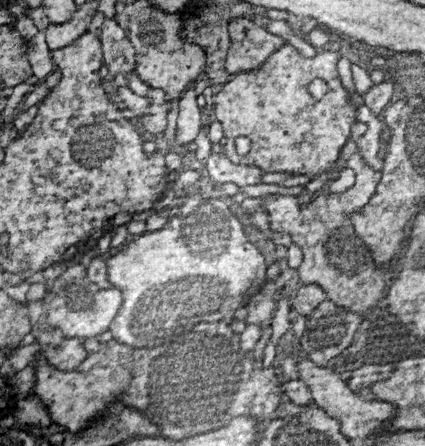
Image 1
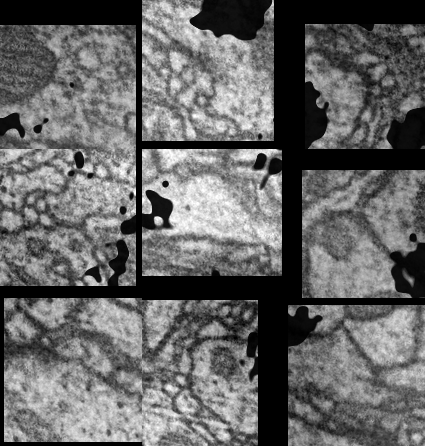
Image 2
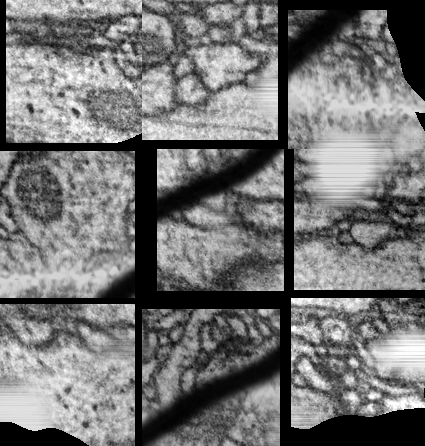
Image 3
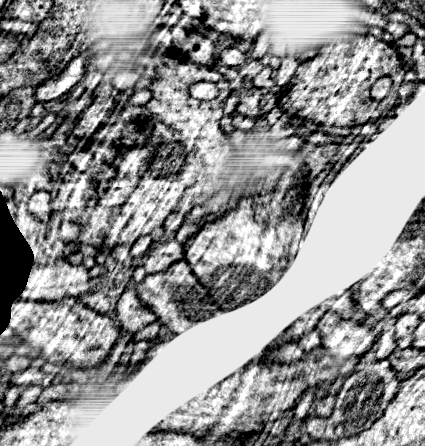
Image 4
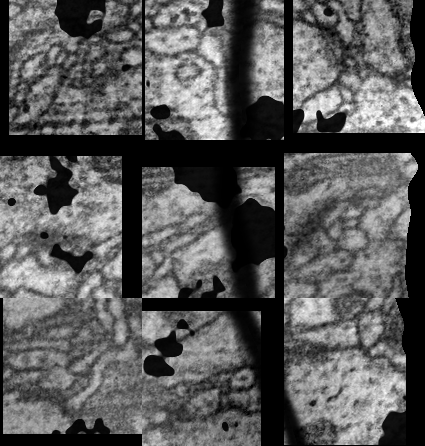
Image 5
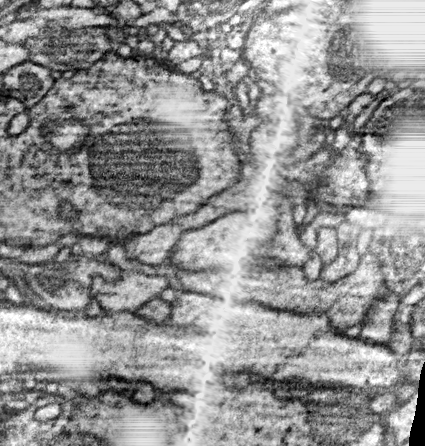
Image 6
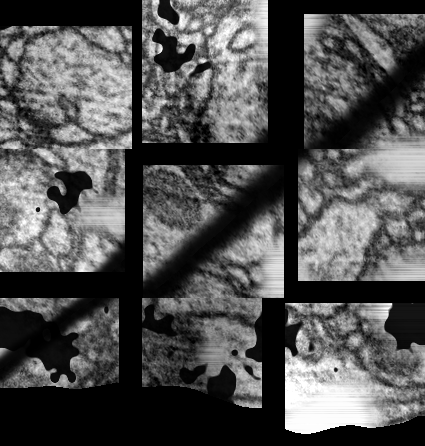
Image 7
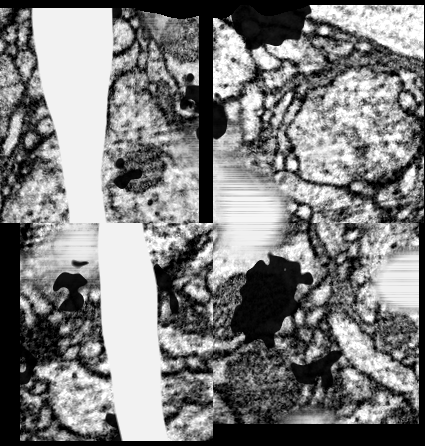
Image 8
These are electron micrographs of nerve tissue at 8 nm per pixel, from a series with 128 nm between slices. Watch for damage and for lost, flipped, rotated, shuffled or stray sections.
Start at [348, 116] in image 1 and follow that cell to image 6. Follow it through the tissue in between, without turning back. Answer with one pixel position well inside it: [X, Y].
[327, 42]

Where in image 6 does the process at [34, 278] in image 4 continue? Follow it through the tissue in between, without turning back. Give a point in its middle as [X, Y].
[133, 289]

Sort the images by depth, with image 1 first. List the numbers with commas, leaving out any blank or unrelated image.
1, 8, 7, 4, 5, 2, 3, 6

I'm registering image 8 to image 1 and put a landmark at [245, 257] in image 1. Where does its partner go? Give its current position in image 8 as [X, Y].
[301, 254]

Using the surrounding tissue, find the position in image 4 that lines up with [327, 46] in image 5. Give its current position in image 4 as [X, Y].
[394, 55]

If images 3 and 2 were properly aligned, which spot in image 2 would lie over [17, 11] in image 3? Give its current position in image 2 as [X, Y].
[353, 401]

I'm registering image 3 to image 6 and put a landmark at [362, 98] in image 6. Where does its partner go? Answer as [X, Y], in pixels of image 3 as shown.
[29, 243]

